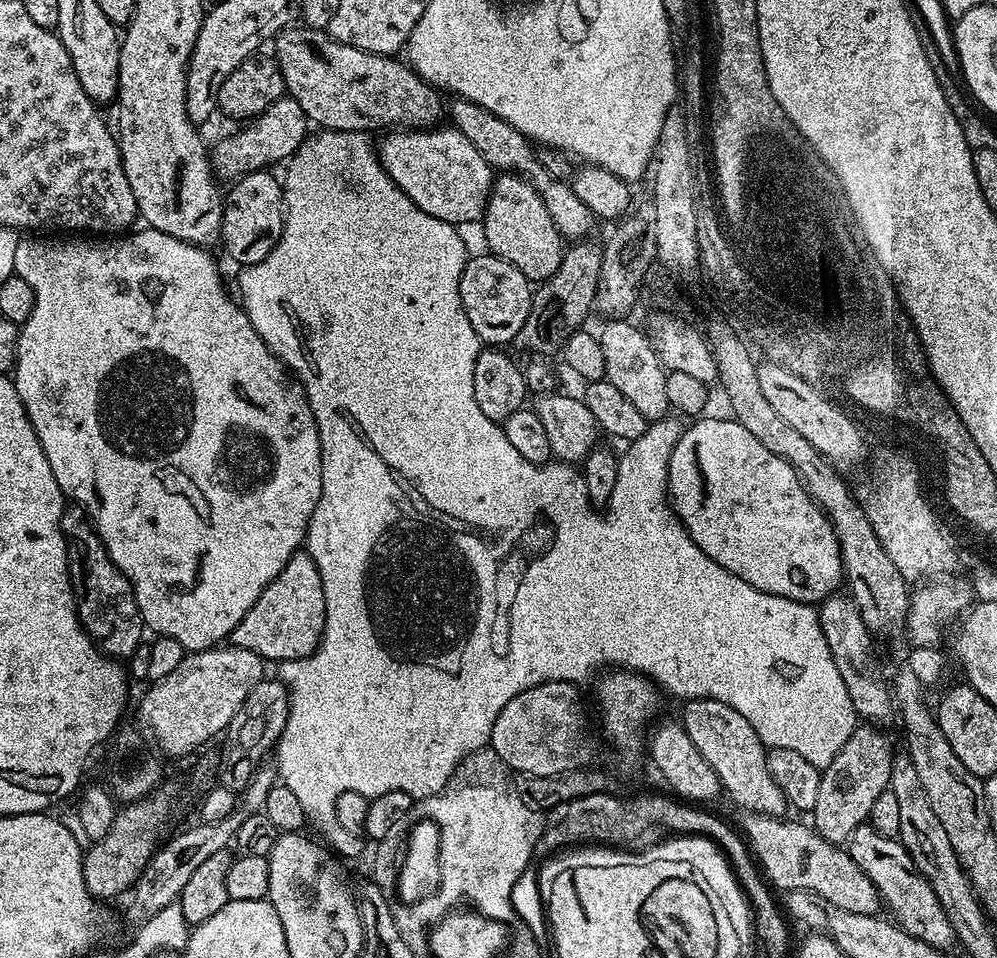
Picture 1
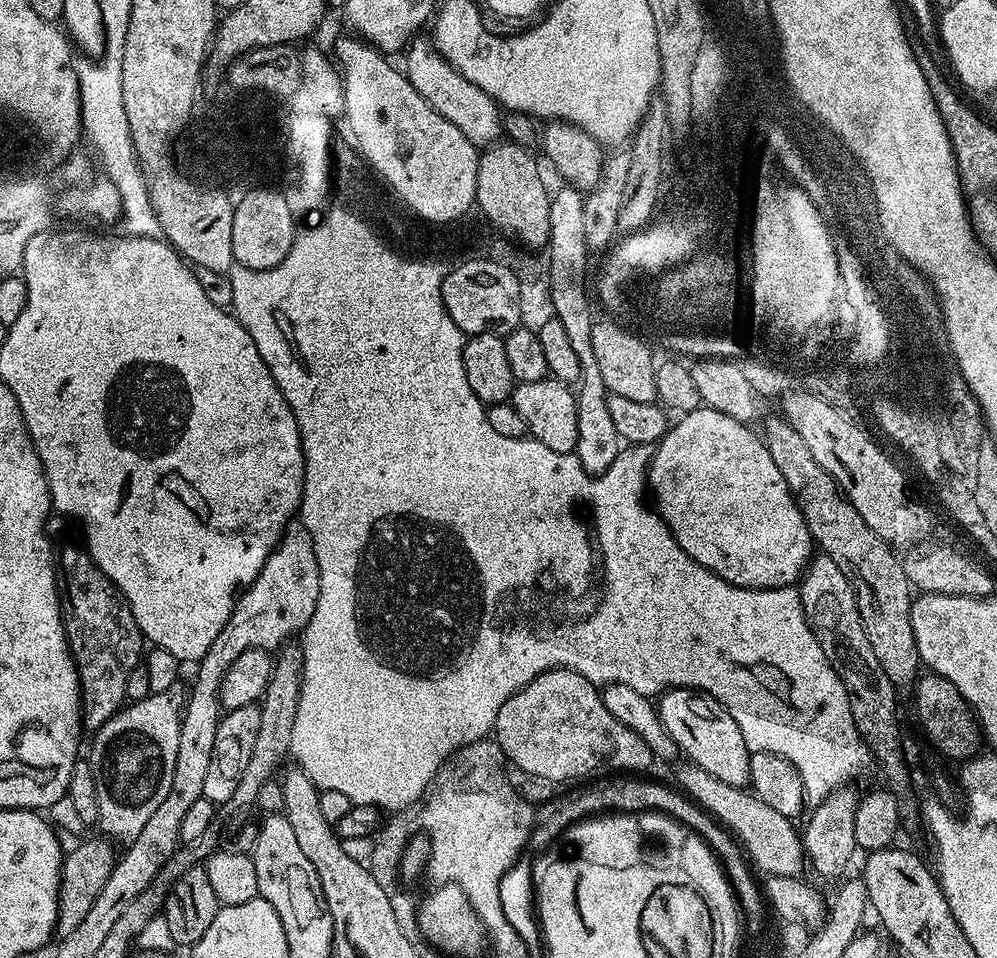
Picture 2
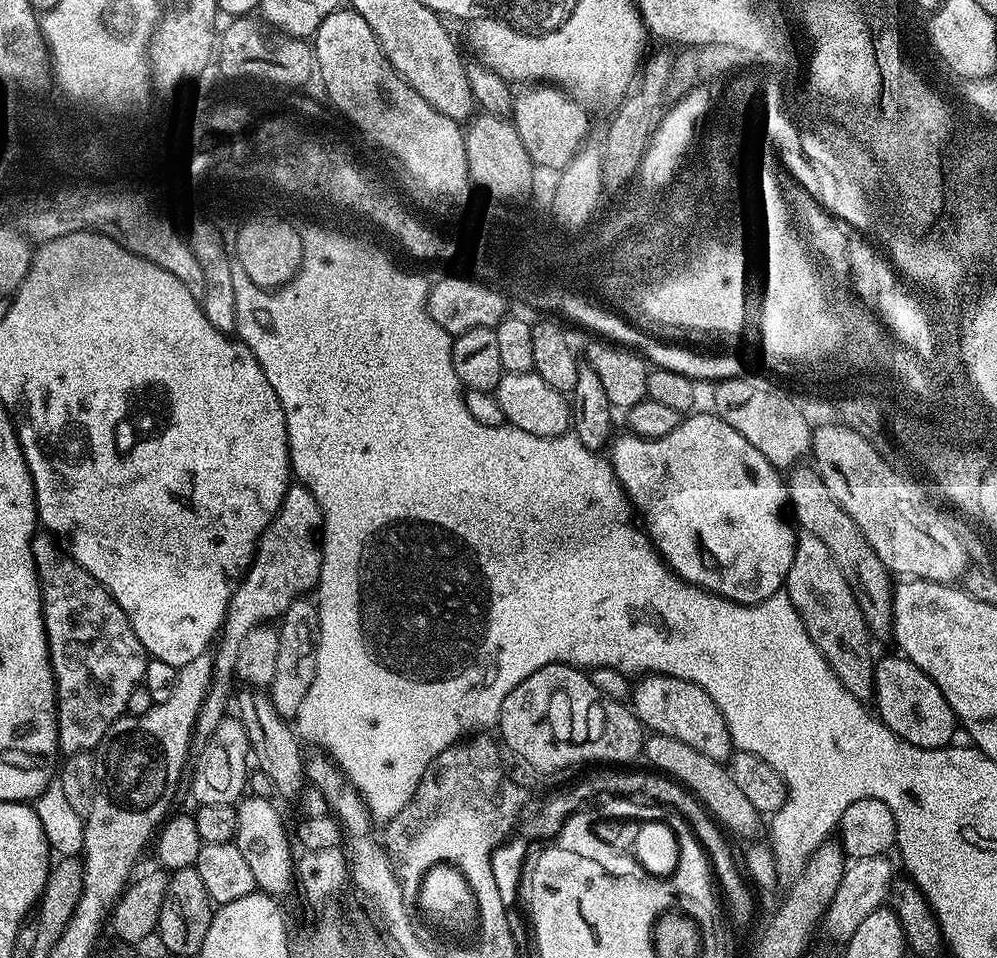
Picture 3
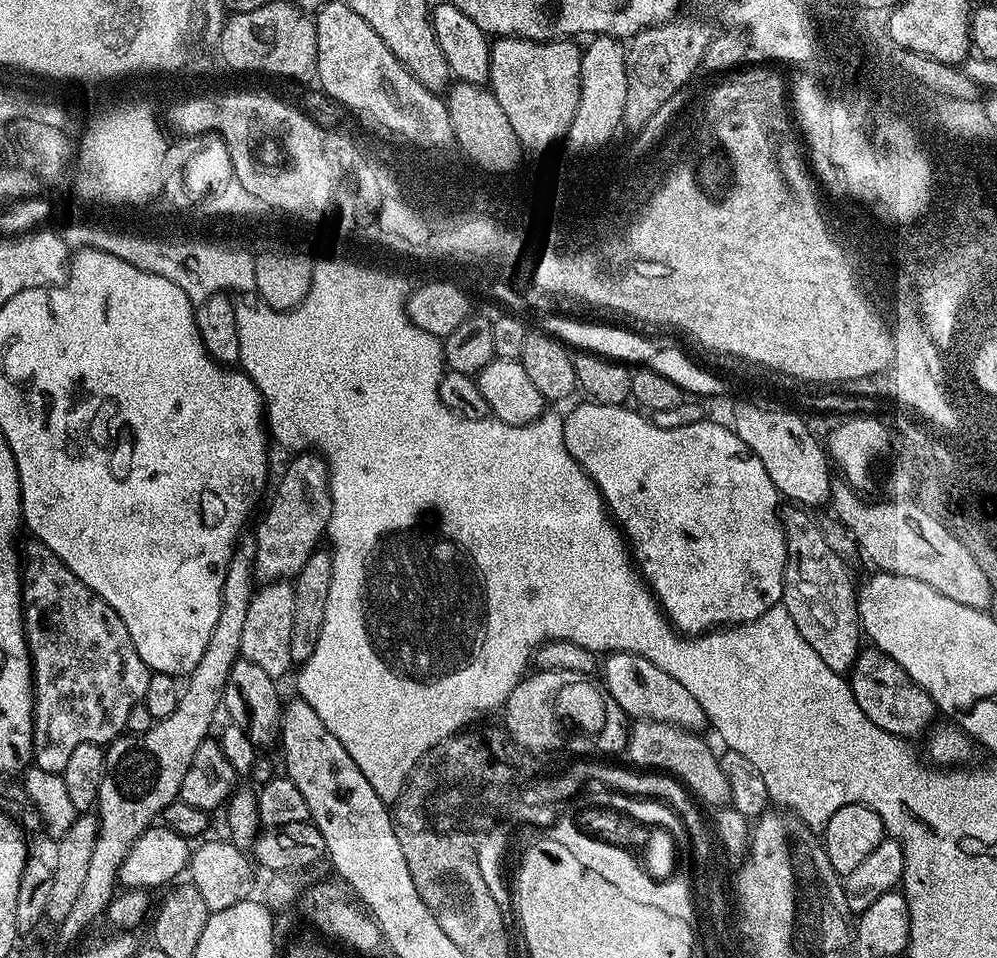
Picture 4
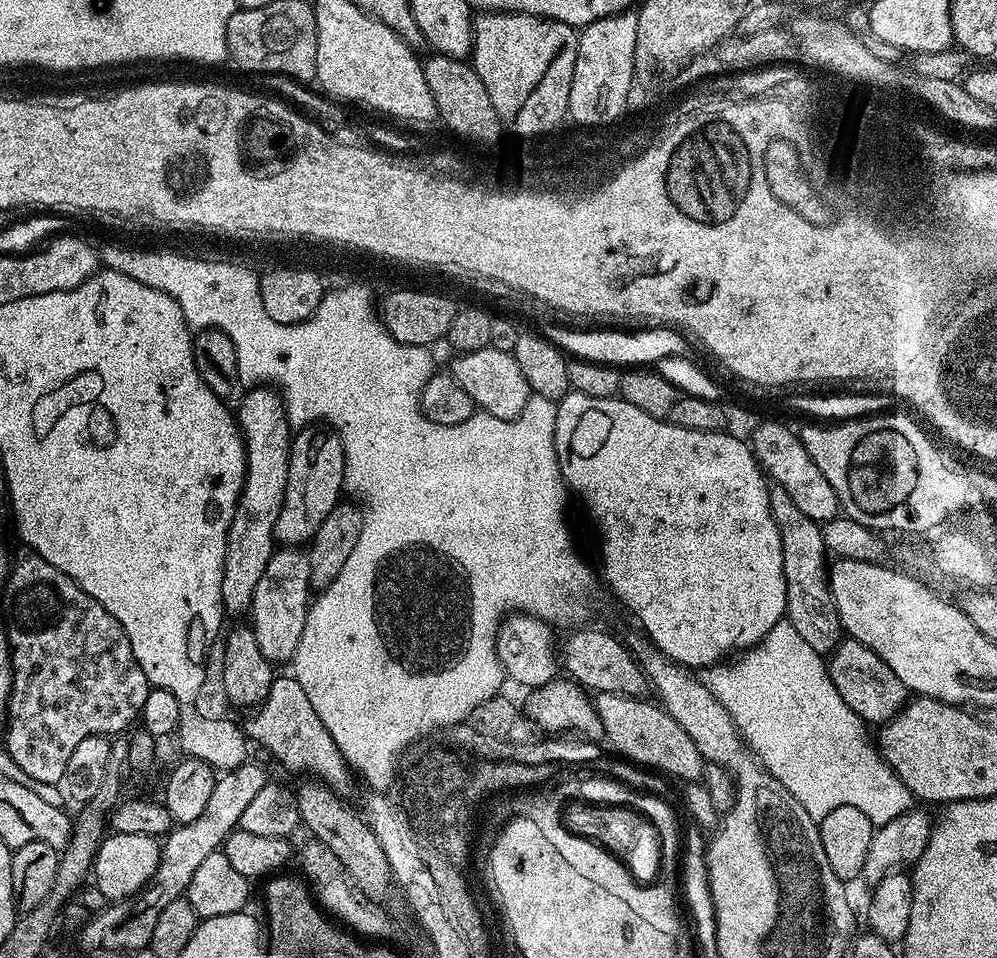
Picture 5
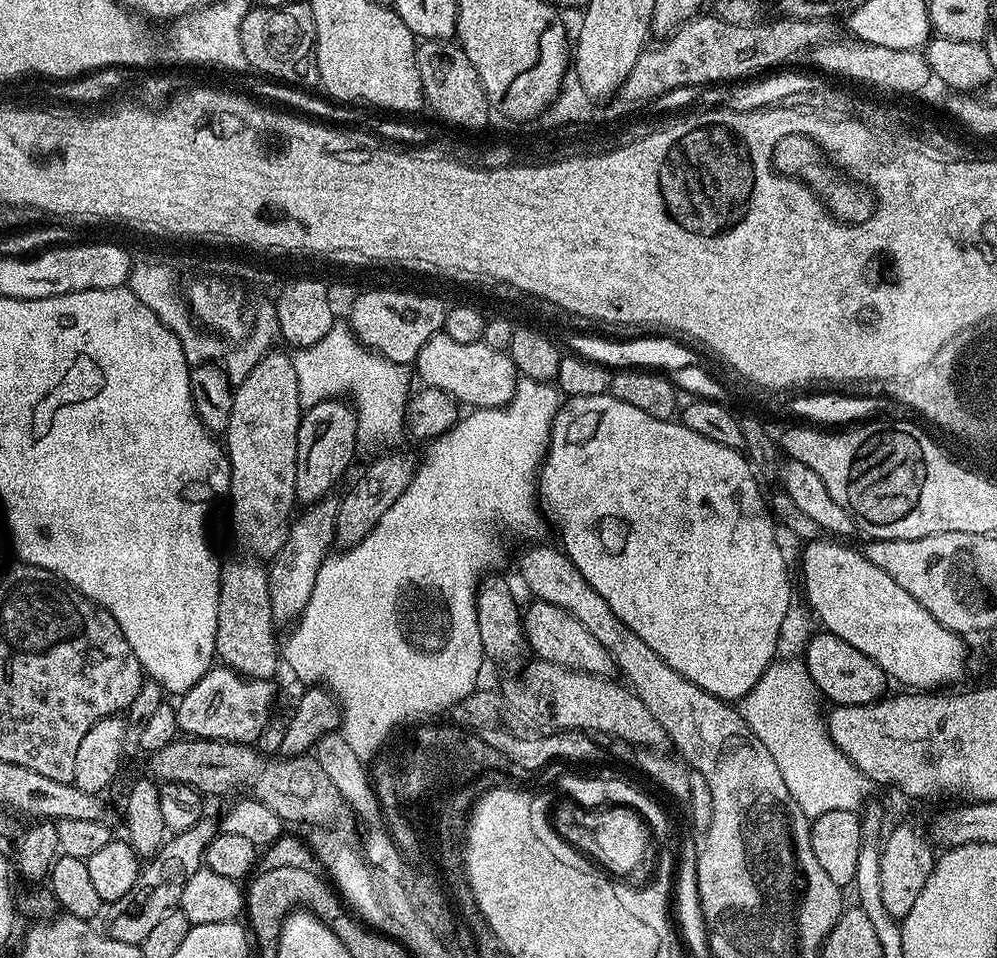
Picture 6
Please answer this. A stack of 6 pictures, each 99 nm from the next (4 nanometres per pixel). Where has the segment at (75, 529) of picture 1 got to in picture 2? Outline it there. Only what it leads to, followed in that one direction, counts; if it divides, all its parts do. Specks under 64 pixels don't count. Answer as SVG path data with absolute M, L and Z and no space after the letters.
M80 550L77 556L59 557L58 591L64 634L80 676L82 724L85 729L95 730L125 707L126 678L130 678L130 670L141 667L146 641L138 622L134 622L126 598L118 586L98 570L87 551Z

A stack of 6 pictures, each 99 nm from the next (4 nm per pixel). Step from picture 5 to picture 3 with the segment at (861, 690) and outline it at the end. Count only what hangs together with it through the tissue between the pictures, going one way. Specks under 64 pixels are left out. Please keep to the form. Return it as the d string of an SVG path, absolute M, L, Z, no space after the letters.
M896 656L879 657L874 674L875 715L892 733L901 736L919 748L946 748L953 743L952 735L958 732L958 721L950 702L938 686L911 660Z

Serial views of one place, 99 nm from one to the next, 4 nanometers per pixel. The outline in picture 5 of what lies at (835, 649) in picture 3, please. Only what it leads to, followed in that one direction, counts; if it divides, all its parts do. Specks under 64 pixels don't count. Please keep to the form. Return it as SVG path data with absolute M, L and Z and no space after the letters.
M768 480L768 497L783 546L783 570L786 574L786 618L806 638L809 646L821 654L830 654L842 639L840 615L834 606L828 584L828 551L821 525L798 509L790 494L778 482Z

